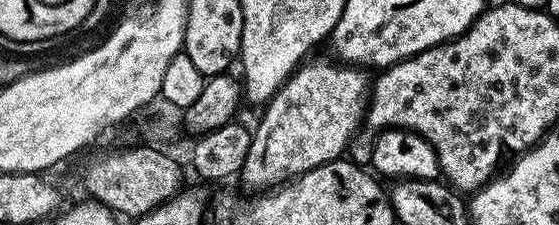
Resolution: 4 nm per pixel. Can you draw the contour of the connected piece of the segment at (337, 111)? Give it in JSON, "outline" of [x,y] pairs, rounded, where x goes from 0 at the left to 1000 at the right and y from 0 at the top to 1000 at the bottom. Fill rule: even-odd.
{"outline":[[[567,262],[562,280],[546,271],[517,338],[487,440],[472,462],[467,533],[451,569],[449,662],[442,662],[442,716],[435,716],[428,796],[453,844],[453,858],[472,858],[494,840],[519,796],[531,796],[571,733],[612,702],[623,676],[631,604],[648,578],[653,498],[664,418],[664,351],[648,302],[637,289],[612,289],[608,276],[587,280]]]}

